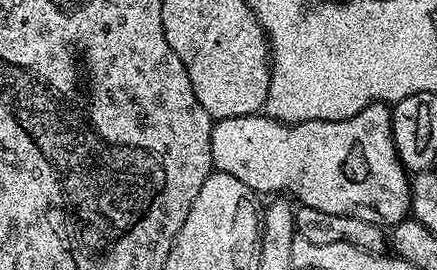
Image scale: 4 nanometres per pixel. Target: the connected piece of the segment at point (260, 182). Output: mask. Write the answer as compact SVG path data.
M384 102L366 106L349 120L307 120L284 124L267 114L222 118L212 125L210 150L213 169L238 178L238 182L246 182L252 192L287 194L297 205L313 207L325 214L391 226L405 220L412 206L410 176L398 158L392 137L392 109Z

